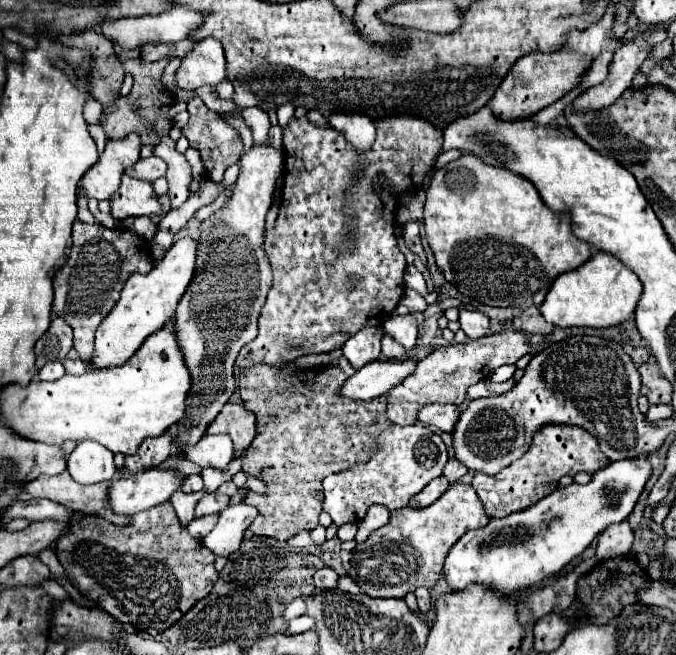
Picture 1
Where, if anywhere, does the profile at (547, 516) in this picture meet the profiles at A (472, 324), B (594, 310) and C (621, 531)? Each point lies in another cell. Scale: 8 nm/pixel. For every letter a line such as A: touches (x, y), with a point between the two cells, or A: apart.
A: apart
B: apart
C: touches (611, 524)

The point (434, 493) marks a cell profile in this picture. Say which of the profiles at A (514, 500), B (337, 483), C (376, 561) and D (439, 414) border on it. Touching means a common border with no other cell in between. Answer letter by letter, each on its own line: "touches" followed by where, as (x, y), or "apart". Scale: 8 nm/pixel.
A: apart
B: touches (423, 488)
C: touches (432, 503)
D: apart

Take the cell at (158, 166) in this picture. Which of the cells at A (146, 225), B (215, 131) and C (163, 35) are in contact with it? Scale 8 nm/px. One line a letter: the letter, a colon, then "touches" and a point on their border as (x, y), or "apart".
A: apart
B: apart
C: apart

